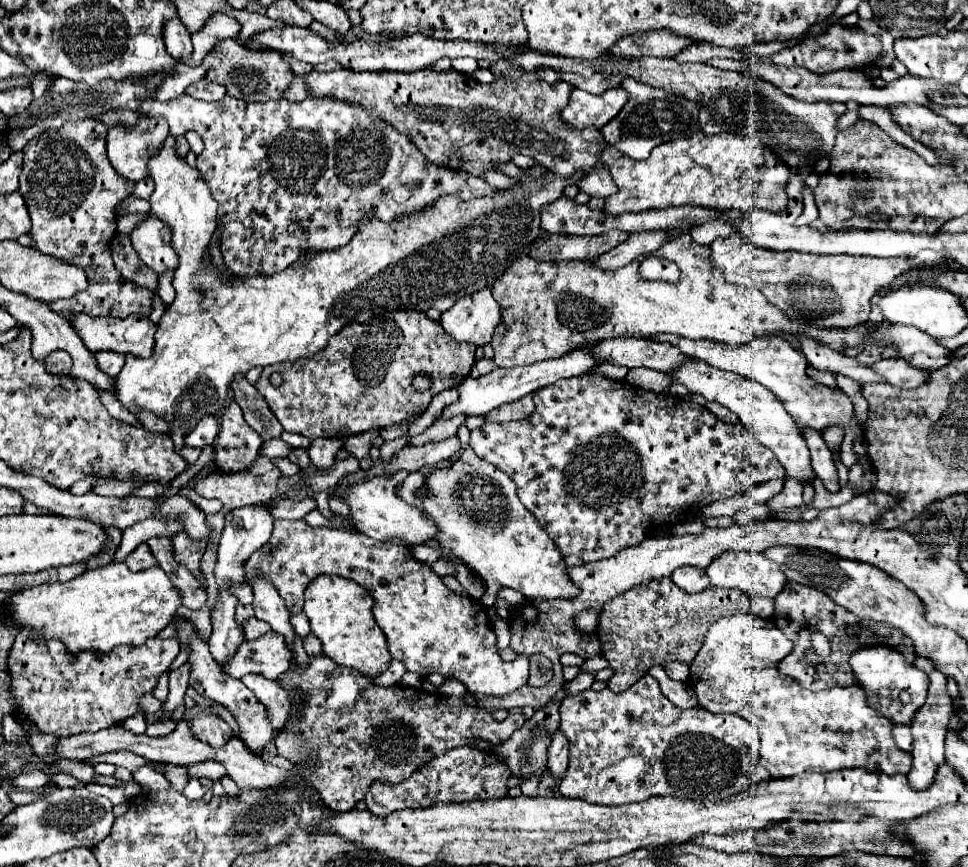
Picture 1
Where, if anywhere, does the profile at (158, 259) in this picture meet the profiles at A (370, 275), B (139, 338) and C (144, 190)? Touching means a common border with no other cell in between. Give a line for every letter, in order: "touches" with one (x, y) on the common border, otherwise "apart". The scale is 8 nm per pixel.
A: touches (170, 239)
B: apart
C: apart

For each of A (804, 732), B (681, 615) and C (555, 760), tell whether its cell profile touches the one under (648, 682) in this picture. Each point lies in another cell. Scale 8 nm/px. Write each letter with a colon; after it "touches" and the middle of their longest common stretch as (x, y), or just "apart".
A: touches (736, 715)
B: touches (626, 687)
C: touches (568, 751)

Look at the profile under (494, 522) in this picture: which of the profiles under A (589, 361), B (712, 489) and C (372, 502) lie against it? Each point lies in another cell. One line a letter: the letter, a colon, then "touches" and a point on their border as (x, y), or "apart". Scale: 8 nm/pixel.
A: apart
B: touches (519, 499)
C: touches (433, 519)

